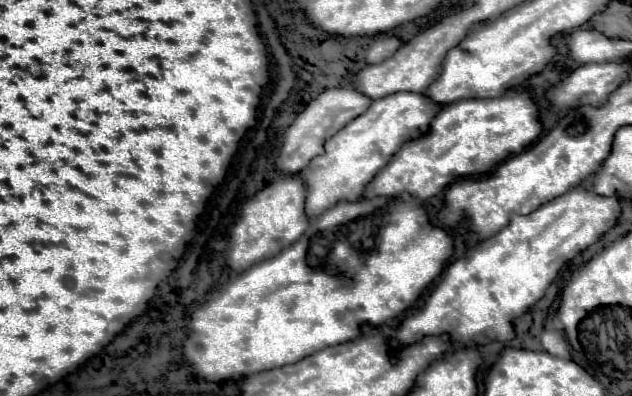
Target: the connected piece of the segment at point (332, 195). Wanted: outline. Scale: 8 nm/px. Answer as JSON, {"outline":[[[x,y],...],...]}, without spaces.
{"outline":[[[397,92],[375,100],[373,106],[361,114],[361,118],[353,118],[349,126],[343,126],[333,138],[329,138],[329,142],[325,142],[325,152],[313,158],[313,162],[301,170],[299,176],[307,188],[305,214],[315,218],[317,214],[329,210],[329,206],[341,202],[341,198],[361,198],[365,186],[383,166],[387,166],[401,144],[427,132],[429,122],[437,110],[437,104],[413,92]]]}

